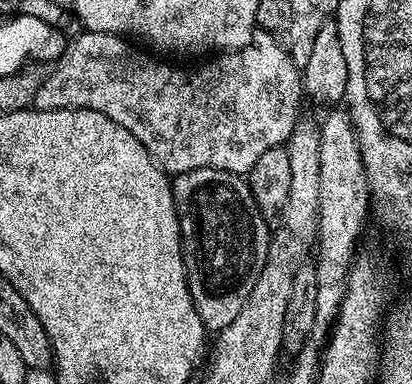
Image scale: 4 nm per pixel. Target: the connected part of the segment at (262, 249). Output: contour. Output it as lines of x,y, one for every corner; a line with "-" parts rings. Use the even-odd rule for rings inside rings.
197,168
177,173
172,183
174,205
182,231
182,257
188,290
207,333
217,334
236,322
236,314
240,314
248,294
252,294
252,286
256,286
260,270
264,270
266,265
272,228
260,214
249,183
241,175
215,168

